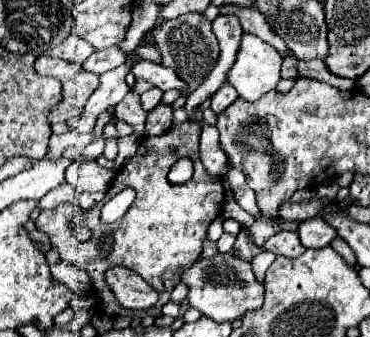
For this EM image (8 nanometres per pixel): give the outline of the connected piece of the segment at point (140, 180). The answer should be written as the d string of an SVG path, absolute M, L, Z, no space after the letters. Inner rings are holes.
M187 120L181 126L161 136L141 140L137 154L117 172L111 188L107 190L103 198L103 202L107 202L115 194L119 194L119 188L133 188L137 192L135 202L131 204L127 214L113 224L103 224L99 220L101 206L87 210L83 218L85 218L85 226L91 230L89 242L79 242L75 236L69 236L67 232L63 232L63 206L61 204L55 210L41 212L39 218L35 220L37 230L47 234L51 248L59 252L61 260L89 274L93 290L97 292L101 300L99 308L103 314L111 318L115 316L131 316L131 318L161 316L161 308L171 298L175 284L181 280L181 272L187 266L191 266L191 262L199 260L203 252L203 240L207 236L207 226L211 220L215 220L221 214L221 208L225 202L225 190L221 186L221 178L211 176L199 160L199 136L201 136L201 128L195 122ZM183 156L193 160L195 172L187 184L173 186L167 180L167 174L171 166ZM113 266L125 266L137 272L159 294L159 302L145 312L133 312L133 310L121 308L111 288L105 284L105 272Z

